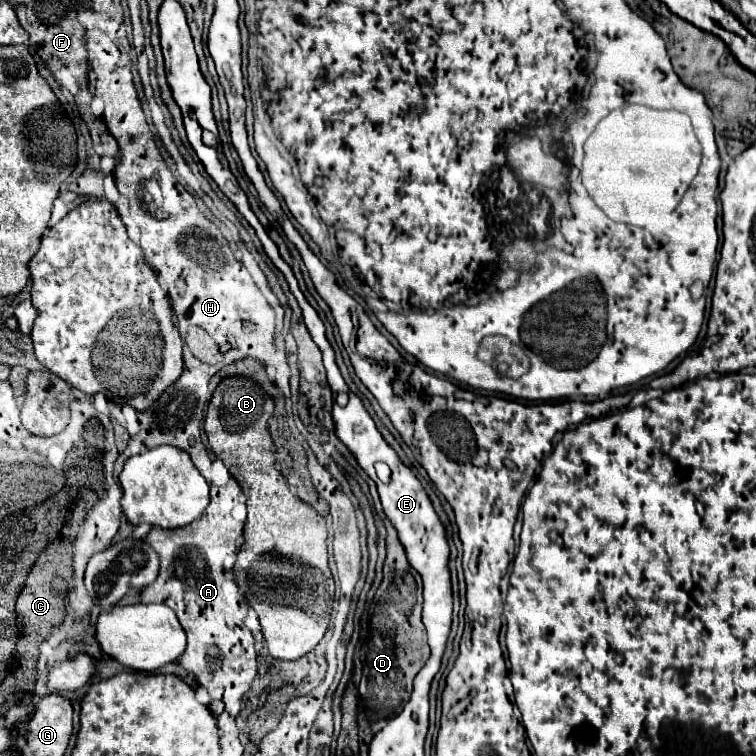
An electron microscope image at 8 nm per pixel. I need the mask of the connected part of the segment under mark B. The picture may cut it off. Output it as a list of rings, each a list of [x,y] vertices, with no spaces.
[[[228,376],[214,390],[214,396],[212,396],[210,404],[208,404],[208,414],[206,414],[206,420],[204,420],[204,430],[206,430],[208,444],[210,444],[212,452],[226,464],[226,468],[230,470],[230,474],[234,476],[234,480],[240,484],[240,488],[246,494],[246,506],[248,506],[248,522],[244,526],[246,542],[242,544],[242,548],[238,552],[238,560],[234,564],[234,580],[236,580],[238,588],[244,592],[248,604],[256,610],[256,614],[260,618],[262,634],[266,638],[266,646],[268,646],[270,656],[278,658],[278,660],[300,660],[302,656],[306,656],[322,640],[322,636],[324,636],[324,632],[328,628],[328,620],[330,620],[330,612],[332,612],[332,600],[334,600],[334,580],[332,580],[332,574],[330,574],[330,568],[328,568],[328,554],[326,554],[326,536],[328,536],[326,520],[312,506],[308,506],[300,498],[292,496],[284,476],[274,468],[274,456],[272,456],[272,450],[270,450],[272,448],[272,438],[268,434],[268,418],[272,416],[272,410],[274,410],[274,400],[252,378],[248,378],[248,376]]]

